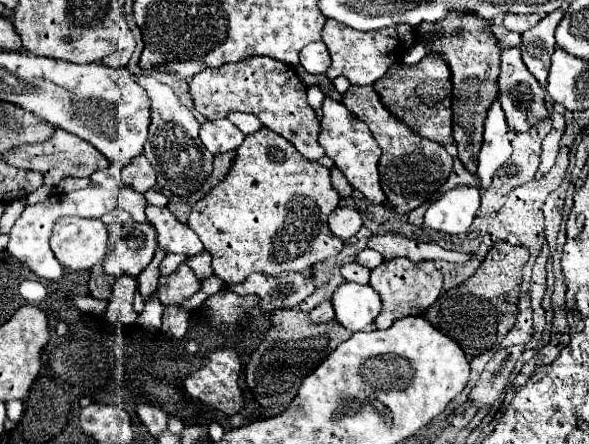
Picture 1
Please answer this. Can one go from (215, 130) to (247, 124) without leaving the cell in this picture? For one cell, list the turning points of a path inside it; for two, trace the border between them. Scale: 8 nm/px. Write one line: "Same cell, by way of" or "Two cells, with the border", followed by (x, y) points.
Two cells, with the border (227, 118), (245, 136)

